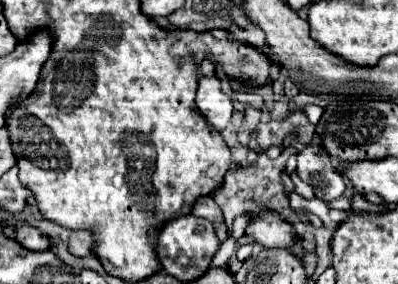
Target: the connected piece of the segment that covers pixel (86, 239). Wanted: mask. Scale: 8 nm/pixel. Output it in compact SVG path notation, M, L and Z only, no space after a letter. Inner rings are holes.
M79 230L79 232L73 232L69 236L69 246L67 250L73 254L73 256L87 256L91 254L91 248L93 248L93 236L91 232L85 232L85 230Z

